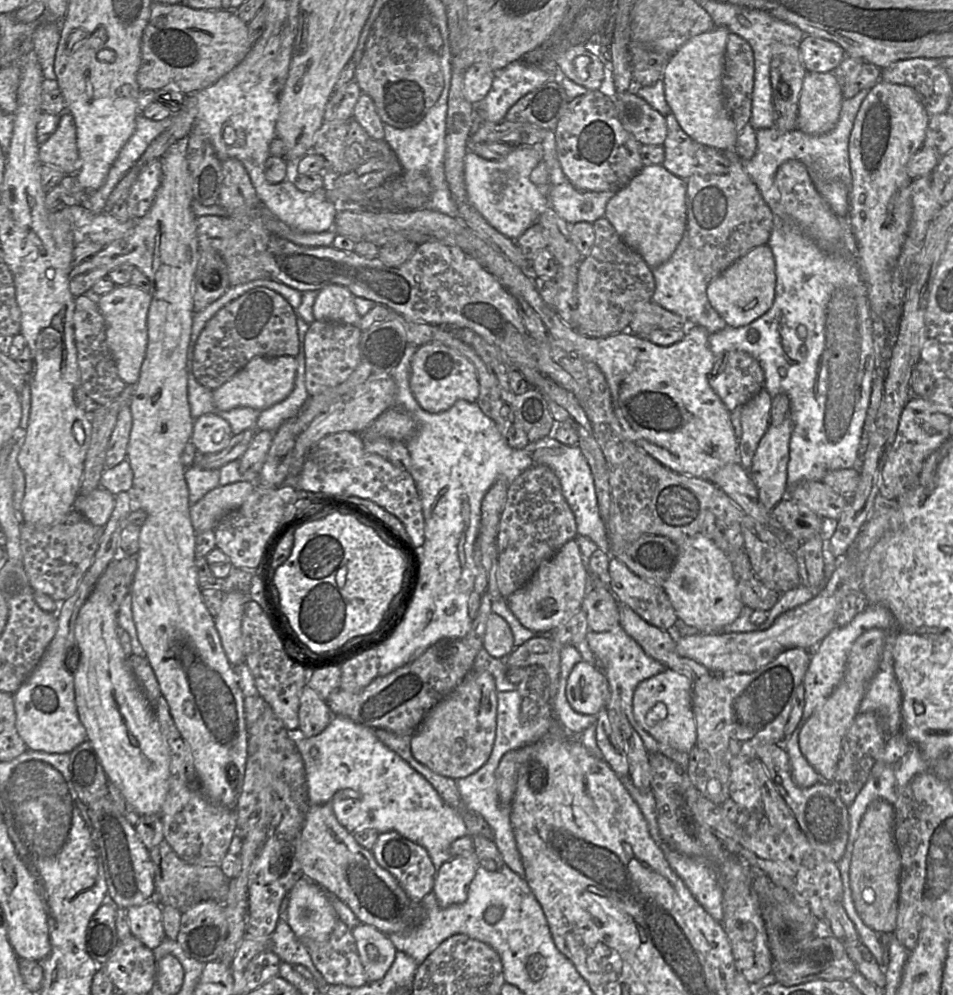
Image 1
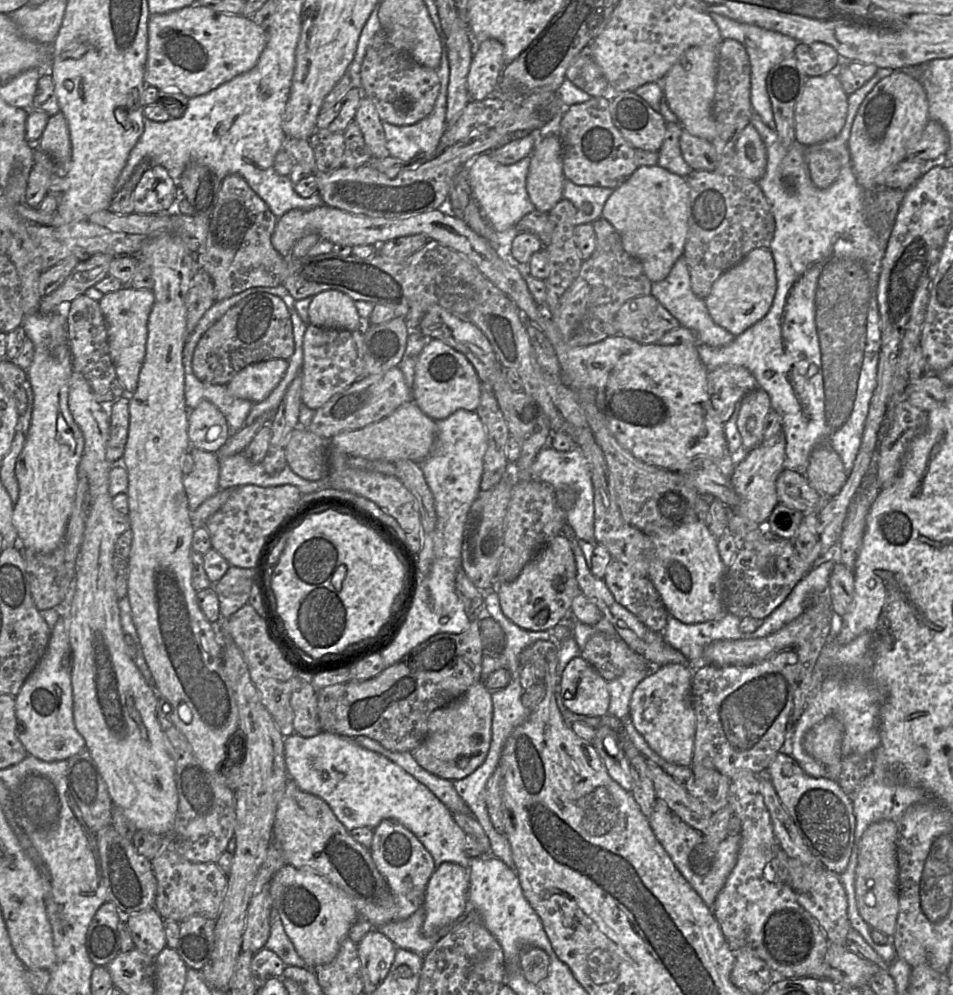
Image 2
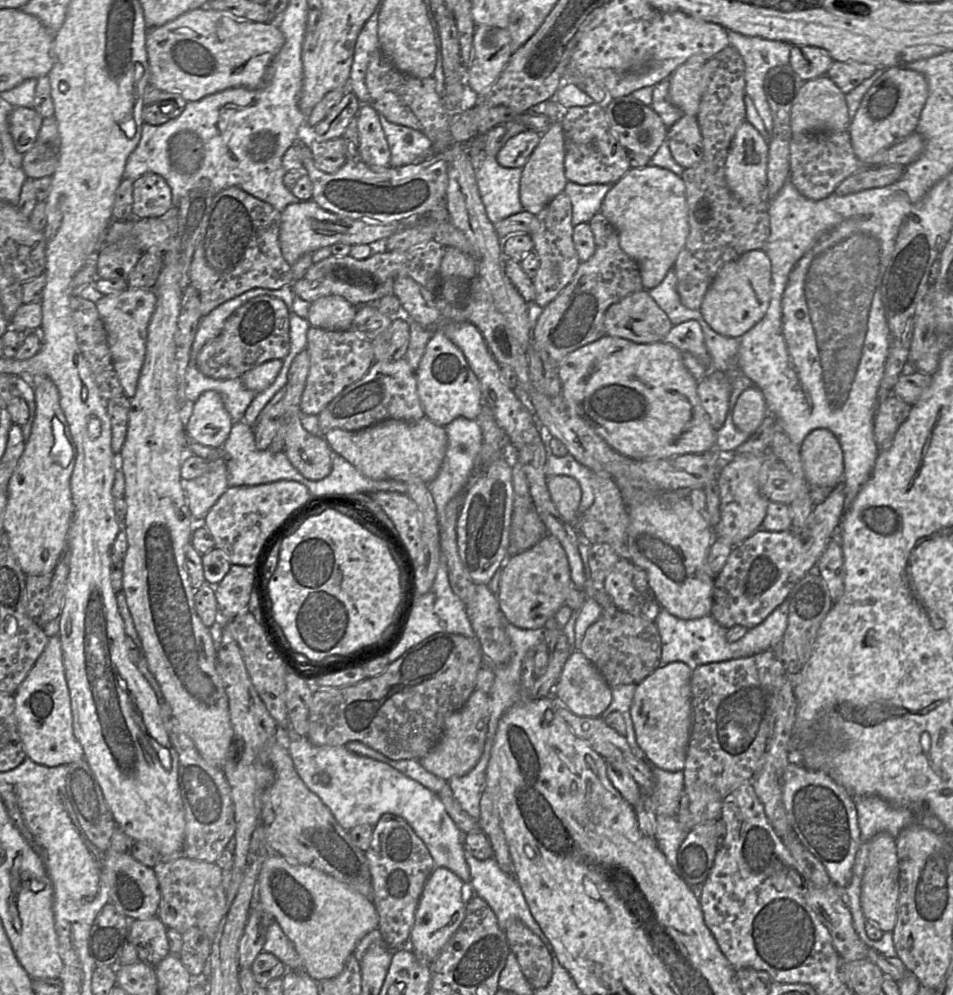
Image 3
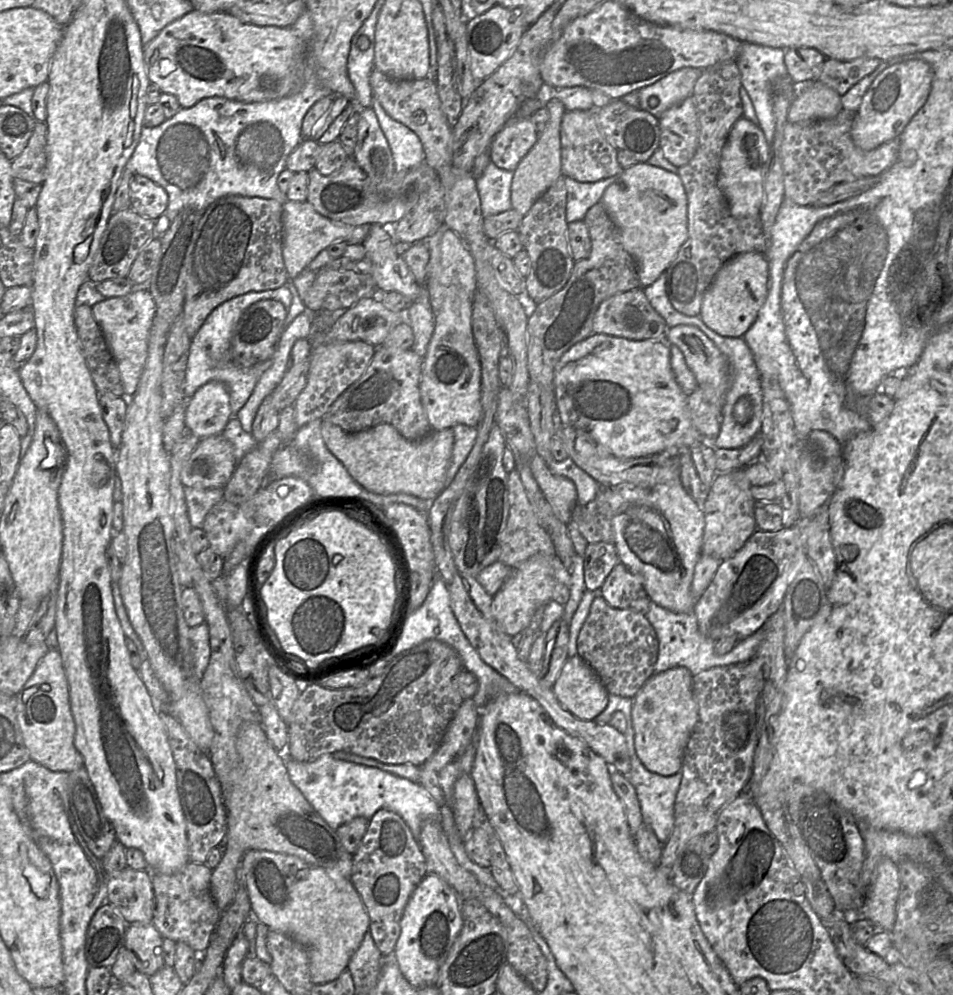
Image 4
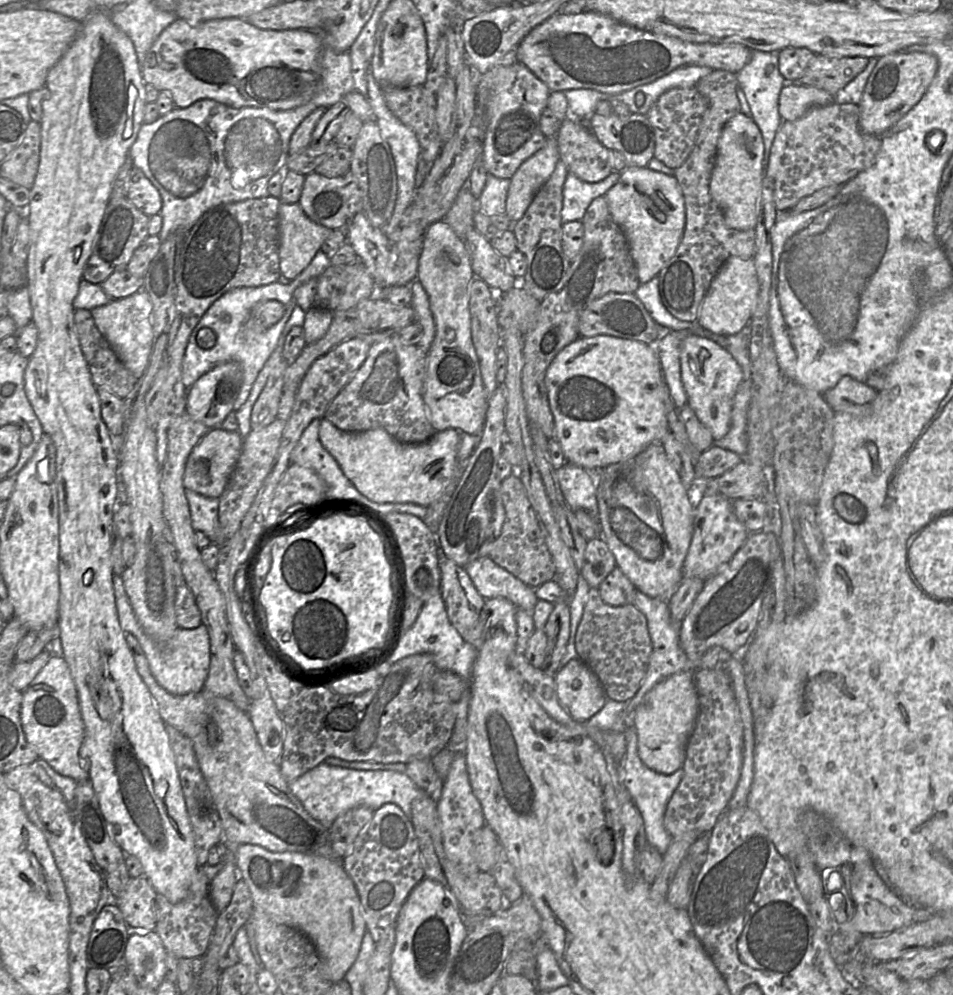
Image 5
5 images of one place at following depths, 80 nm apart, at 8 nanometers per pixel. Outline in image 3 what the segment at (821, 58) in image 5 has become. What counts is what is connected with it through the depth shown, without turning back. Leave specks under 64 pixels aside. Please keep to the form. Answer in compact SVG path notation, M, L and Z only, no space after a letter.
M834 61L827 76L846 95L871 77L877 69L878 67L873 64Z

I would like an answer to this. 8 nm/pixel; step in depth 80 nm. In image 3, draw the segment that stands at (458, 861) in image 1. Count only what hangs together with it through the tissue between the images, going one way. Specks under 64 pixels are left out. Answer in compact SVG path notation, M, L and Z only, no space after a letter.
M434 868L419 899L408 943L416 957L430 964L457 931L465 917L467 886L448 868Z

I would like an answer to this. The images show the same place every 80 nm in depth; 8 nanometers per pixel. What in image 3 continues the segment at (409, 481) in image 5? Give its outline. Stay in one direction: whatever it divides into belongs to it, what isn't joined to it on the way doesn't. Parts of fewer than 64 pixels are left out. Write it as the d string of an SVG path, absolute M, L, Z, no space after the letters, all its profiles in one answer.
M424 416L415 421L386 419L361 430L332 429L323 437L336 454L373 480L430 483L443 463L448 436L445 427Z

